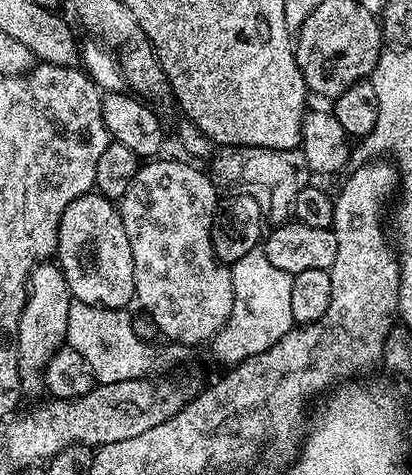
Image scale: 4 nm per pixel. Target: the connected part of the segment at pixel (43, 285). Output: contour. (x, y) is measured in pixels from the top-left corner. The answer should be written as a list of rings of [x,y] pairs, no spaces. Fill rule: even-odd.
[[[41,262],[29,273],[27,299],[17,327],[17,361],[21,391],[26,397],[42,395],[45,386],[45,365],[66,343],[67,314],[71,297],[60,267],[53,262]]]

